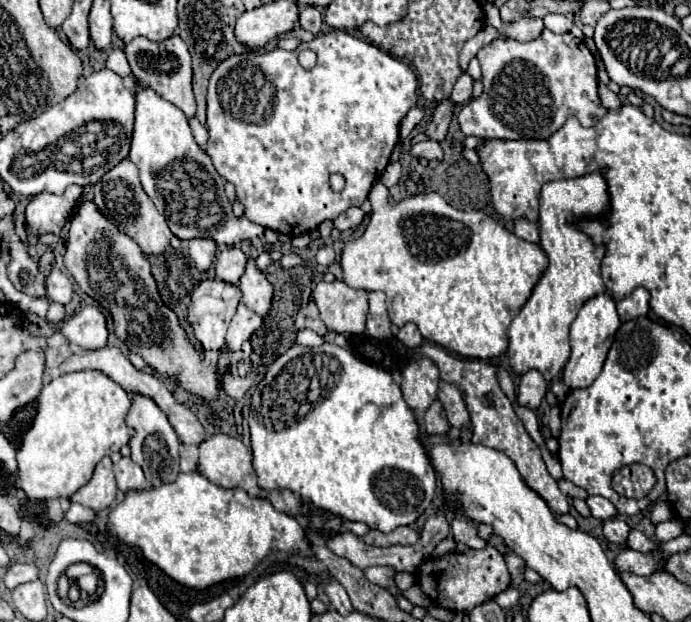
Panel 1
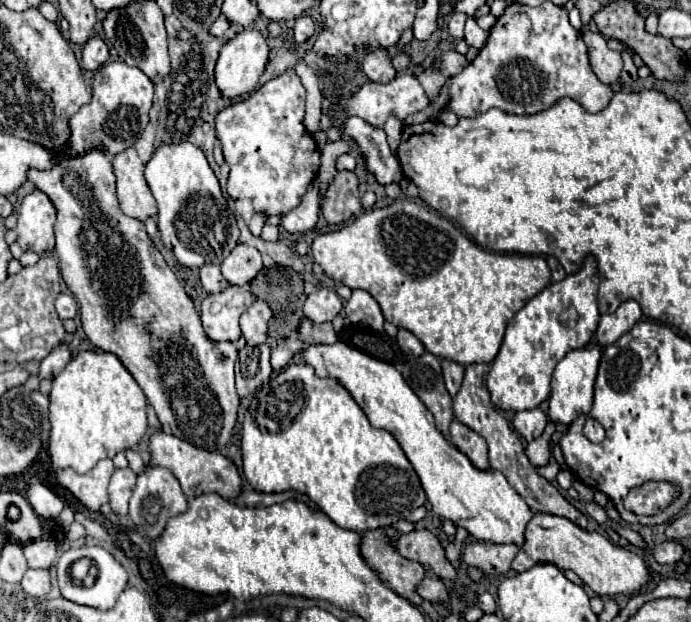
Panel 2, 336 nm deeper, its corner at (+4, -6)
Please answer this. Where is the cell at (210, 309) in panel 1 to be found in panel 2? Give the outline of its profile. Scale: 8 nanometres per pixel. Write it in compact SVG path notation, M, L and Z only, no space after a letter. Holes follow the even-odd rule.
M230 285L220 293L210 293L200 305L200 317L206 335L212 341L238 341L238 319L248 303L252 303L252 295L248 295L244 287Z

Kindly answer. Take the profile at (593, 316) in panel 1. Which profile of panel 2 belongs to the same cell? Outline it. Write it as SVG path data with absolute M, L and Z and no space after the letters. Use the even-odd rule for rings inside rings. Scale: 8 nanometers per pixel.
M588 343L580 349L568 351L566 357L556 365L552 375L552 393L550 393L550 409L548 409L548 415L554 423L570 425L578 415L590 413L600 357L602 357L602 347L598 343Z

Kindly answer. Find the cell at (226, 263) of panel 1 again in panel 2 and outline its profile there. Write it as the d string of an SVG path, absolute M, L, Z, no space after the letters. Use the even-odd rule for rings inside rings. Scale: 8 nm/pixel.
M236 245L222 261L222 275L230 285L248 285L260 269L262 257L254 245Z

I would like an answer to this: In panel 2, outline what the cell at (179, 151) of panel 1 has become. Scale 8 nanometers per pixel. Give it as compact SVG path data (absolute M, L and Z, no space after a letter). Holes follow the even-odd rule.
M180 141L176 145L174 143L162 143L152 153L150 161L146 163L144 175L146 175L148 187L150 187L156 203L158 203L158 229L160 229L162 241L168 249L172 249L172 253L176 255L180 265L200 267L208 261L210 263L222 263L224 257L238 243L238 225L236 225L236 217L232 215L232 211L228 211L228 203L220 191L218 177L214 175L212 167L208 165L204 151L190 141Z

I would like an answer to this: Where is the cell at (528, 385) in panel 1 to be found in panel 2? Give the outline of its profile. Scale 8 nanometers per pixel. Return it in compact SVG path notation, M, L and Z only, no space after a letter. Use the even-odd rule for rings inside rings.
M540 407L516 411L514 421L512 421L514 429L516 429L526 441L532 441L532 439L540 437L542 431L544 431L544 427L546 427L546 423L548 423L548 417L546 417L546 413L544 413Z

